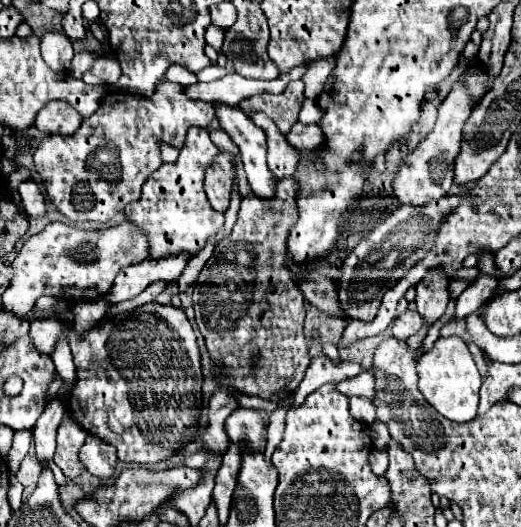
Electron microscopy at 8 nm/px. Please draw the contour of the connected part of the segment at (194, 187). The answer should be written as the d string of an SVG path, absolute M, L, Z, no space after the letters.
M189 128L177 162L161 164L161 168L147 178L147 184L143 184L141 198L125 208L125 218L149 236L151 260L183 252L195 256L205 248L207 240L223 228L225 214L209 204L203 188L203 174L217 154L219 148L209 140L205 128Z

